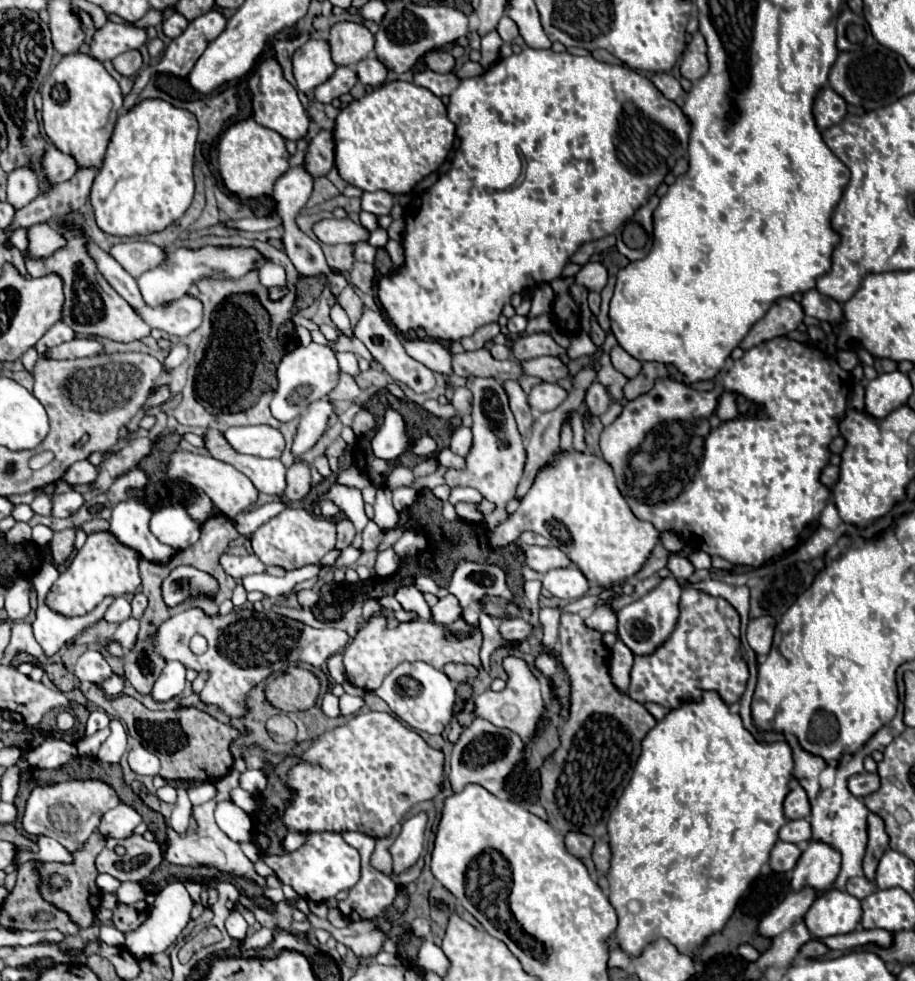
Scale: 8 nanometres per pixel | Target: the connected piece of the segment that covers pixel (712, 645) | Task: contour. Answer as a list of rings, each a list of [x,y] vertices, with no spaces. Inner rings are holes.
[[[684,589],[680,597],[680,619],[674,635],[650,657],[634,657],[634,665],[630,671],[630,687],[628,695],[638,703],[658,703],[668,709],[678,709],[684,703],[698,703],[700,691],[716,691],[726,705],[736,703],[748,681],[748,667],[740,653],[740,619],[734,607],[726,603],[726,599],[714,599],[710,595],[702,595],[694,589]]]

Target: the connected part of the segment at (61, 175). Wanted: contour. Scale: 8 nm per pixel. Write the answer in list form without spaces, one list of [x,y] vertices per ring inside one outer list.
[[[52,143],[46,145],[44,155],[42,155],[42,175],[46,183],[56,185],[62,181],[68,181],[74,173],[78,171],[78,165],[70,155],[62,155]]]

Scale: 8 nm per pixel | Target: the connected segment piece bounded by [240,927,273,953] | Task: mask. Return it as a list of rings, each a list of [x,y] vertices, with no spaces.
[[[260,927],[254,935],[246,937],[242,943],[240,943],[240,951],[248,951],[248,949],[262,949],[269,945],[273,939],[273,930],[265,927]]]

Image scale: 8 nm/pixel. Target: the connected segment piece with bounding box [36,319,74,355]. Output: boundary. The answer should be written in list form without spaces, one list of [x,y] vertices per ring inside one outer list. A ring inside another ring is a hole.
[[[60,319],[60,321],[56,321],[56,323],[42,335],[42,339],[36,343],[36,349],[38,349],[38,353],[42,355],[48,347],[54,347],[54,345],[60,345],[60,343],[72,341],[72,339],[74,339],[74,331]]]

